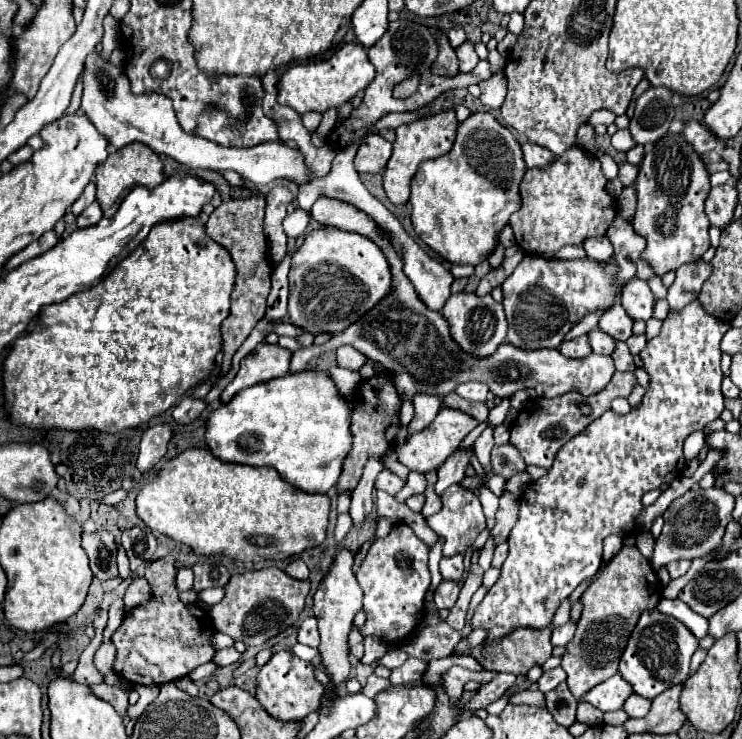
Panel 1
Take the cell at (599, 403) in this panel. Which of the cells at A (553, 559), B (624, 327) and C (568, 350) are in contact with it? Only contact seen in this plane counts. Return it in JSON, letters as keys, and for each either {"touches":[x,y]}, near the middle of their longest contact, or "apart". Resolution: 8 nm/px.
{"A":{"touches":[575,435]},"B":"apart","C":"apart"}

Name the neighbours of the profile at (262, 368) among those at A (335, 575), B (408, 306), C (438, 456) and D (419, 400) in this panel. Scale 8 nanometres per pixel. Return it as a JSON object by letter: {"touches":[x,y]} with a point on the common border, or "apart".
{"A":"apart","B":{"touches":[290,361]},"C":"apart","D":"apart"}

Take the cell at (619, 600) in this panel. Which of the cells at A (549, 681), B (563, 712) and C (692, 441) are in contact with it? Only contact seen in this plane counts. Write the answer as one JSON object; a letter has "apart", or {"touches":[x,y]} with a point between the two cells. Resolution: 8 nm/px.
{"A":{"touches":[564,672]},"B":{"touches":[574,698]},"C":"apart"}

